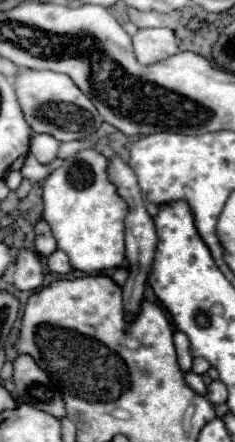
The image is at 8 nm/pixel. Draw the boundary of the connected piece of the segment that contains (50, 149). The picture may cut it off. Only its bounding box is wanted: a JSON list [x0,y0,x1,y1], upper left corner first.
[30,134,60,164]

